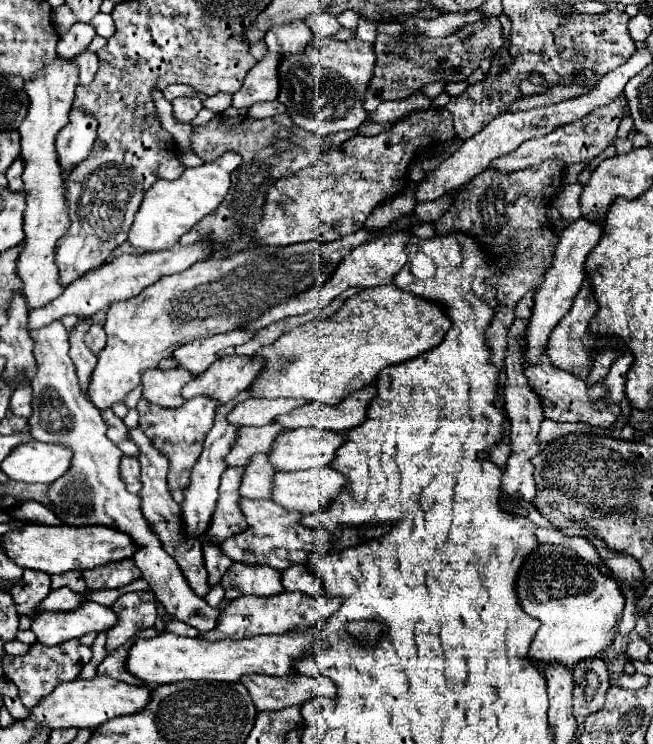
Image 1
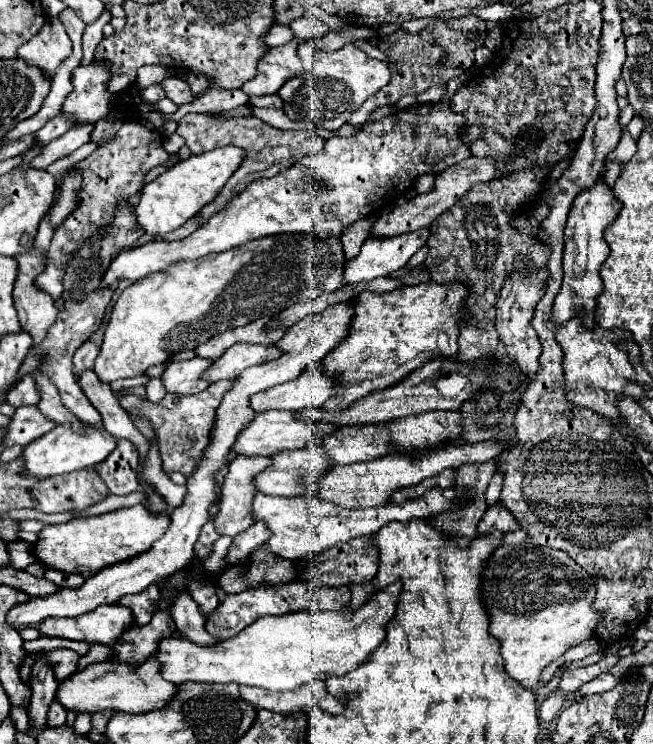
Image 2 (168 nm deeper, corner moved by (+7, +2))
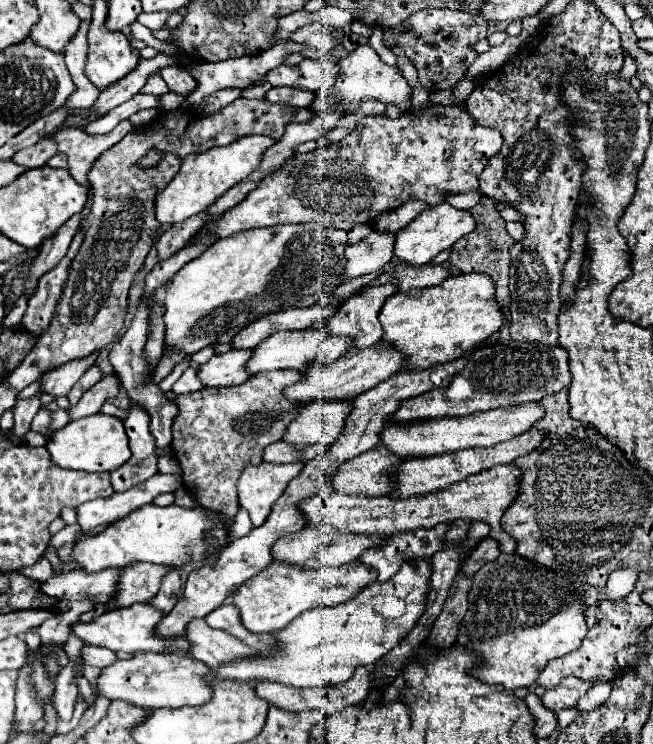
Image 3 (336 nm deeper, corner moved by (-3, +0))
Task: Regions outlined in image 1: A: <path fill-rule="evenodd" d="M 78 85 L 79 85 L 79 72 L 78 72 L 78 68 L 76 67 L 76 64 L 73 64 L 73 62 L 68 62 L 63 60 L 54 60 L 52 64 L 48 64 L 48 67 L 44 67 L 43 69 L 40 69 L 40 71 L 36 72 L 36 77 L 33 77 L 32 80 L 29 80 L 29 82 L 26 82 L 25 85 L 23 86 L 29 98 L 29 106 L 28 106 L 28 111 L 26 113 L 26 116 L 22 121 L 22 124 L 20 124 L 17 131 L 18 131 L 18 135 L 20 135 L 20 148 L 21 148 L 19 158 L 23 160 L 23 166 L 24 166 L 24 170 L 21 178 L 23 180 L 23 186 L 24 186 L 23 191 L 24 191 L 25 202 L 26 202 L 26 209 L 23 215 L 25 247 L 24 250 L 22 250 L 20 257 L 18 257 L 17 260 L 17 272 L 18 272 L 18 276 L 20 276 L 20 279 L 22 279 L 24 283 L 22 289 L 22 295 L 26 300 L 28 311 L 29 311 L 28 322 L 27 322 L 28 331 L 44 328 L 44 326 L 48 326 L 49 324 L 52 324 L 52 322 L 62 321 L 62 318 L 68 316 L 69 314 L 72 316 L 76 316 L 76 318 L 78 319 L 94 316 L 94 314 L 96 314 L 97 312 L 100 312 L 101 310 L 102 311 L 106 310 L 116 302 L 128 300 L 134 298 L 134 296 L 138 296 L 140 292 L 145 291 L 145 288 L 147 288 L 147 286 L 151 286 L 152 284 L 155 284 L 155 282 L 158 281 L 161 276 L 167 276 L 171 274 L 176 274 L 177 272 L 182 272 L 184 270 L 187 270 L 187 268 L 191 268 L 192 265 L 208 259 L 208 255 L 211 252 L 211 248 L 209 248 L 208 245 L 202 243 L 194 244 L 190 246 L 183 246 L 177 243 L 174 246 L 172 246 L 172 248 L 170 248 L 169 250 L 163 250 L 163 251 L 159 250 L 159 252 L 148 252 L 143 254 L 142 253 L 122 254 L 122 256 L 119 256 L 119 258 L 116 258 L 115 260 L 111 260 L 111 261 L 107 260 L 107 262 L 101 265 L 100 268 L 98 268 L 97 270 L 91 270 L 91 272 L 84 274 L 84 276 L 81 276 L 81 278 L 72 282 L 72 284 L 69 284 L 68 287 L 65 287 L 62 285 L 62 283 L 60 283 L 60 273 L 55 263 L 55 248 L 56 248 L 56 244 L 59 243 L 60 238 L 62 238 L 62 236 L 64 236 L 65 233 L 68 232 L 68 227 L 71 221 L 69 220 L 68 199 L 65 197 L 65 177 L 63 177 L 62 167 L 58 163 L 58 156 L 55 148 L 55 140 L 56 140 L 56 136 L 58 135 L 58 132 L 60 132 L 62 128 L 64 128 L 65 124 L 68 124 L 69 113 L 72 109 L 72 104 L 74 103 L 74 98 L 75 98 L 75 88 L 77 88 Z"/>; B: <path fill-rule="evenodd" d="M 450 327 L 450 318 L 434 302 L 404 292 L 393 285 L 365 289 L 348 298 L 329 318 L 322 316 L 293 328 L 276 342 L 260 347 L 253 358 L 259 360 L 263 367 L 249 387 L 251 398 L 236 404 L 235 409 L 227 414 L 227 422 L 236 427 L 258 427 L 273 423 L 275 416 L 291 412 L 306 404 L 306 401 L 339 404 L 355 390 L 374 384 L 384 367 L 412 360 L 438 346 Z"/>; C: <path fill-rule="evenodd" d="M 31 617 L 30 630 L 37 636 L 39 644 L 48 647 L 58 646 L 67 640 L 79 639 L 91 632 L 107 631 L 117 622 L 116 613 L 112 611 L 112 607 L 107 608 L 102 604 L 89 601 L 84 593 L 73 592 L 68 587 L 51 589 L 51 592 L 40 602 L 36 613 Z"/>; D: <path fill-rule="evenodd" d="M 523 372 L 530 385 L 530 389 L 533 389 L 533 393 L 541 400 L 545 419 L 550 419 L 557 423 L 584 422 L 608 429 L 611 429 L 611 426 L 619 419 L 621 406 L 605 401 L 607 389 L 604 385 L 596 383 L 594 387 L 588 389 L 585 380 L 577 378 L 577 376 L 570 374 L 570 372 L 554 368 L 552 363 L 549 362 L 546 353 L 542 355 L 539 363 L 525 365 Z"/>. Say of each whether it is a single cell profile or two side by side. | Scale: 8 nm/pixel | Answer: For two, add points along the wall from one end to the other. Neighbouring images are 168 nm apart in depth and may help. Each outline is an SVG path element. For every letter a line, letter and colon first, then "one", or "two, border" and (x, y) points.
A: two, border (65, 287), (55, 298), (29, 311)
B: two, border (251, 398), (282, 396), (301, 398), (305, 401)
C: two, border (87, 599), (73, 610), (37, 611)
D: one

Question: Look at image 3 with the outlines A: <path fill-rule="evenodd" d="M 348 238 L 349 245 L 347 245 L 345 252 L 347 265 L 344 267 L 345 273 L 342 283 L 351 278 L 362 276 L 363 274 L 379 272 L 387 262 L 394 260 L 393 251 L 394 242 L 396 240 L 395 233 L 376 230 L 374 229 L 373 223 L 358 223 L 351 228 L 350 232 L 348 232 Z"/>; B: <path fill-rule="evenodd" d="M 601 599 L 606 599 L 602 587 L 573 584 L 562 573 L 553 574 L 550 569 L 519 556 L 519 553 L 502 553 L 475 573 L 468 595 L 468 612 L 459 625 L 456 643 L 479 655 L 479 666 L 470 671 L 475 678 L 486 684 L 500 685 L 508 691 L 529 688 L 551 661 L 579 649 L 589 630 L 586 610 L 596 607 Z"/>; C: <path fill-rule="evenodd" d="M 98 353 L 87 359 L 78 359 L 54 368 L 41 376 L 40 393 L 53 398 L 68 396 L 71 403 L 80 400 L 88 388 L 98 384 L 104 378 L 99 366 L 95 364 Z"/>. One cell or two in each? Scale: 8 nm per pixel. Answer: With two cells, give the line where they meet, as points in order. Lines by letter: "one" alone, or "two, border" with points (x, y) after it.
A: two, border (374, 231), (371, 231), (358, 242), (349, 245)
B: one
C: two, border (94, 363), (73, 384), (68, 391), (68, 395)

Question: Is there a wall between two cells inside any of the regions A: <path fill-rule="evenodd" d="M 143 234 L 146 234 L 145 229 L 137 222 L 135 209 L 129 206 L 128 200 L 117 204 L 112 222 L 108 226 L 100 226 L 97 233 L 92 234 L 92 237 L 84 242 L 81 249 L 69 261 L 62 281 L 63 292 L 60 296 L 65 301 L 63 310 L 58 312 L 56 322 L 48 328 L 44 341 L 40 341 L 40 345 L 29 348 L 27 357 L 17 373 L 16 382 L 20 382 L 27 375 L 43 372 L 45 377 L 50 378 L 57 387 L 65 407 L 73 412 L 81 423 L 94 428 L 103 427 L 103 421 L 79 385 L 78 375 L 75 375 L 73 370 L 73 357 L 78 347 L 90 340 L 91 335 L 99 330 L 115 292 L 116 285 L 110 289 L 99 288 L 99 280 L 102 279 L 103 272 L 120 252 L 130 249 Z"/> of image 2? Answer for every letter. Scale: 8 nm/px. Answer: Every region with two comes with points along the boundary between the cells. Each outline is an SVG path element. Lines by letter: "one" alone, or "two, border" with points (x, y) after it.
A: one

